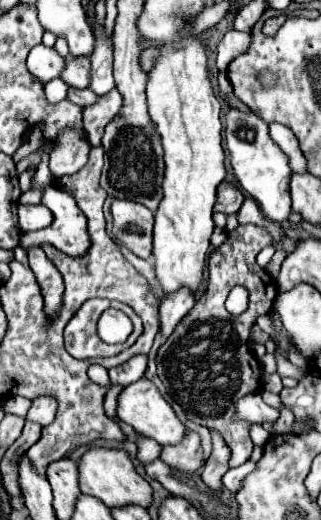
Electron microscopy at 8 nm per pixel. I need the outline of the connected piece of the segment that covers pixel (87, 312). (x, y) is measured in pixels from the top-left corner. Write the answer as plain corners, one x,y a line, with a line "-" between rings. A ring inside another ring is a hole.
90,299
80,307
80,311
66,325
64,347
72,357
77,359
111,357
128,349
130,345
134,345
134,341
138,339
140,333
142,333
142,321
136,317
136,313
128,305
118,303
118,301
108,301
108,299
-
110,307
124,311
134,325
132,335
120,345
108,345
108,343
100,341
100,337
96,335
98,317
102,315
102,311
106,311

